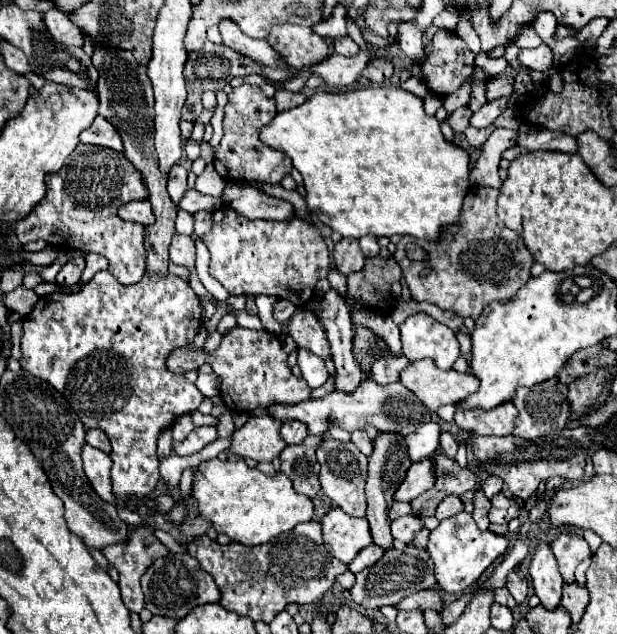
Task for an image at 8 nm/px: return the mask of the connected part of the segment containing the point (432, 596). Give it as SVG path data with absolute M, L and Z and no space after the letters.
M426 589L426 591L418 591L418 593L412 593L408 597L404 597L396 609L402 609L402 611L410 611L410 609L436 609L440 611L442 609L442 595L438 591L432 591L432 589Z

